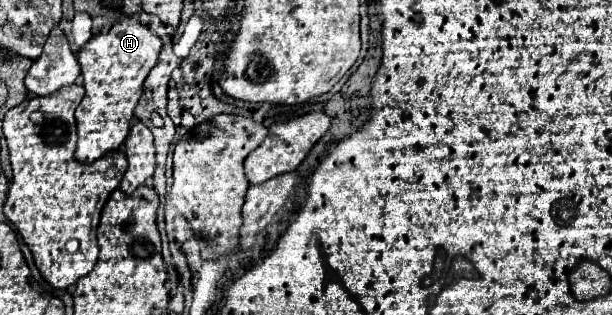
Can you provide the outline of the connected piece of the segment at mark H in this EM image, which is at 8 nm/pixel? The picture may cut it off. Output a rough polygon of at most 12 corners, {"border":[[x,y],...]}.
{"border":[[128,17],[78,53],[76,161],[124,143],[162,41]]}

